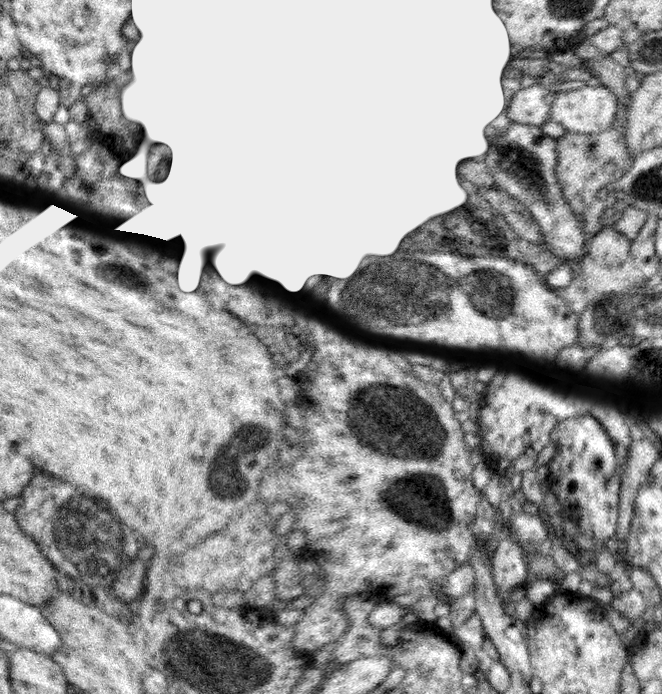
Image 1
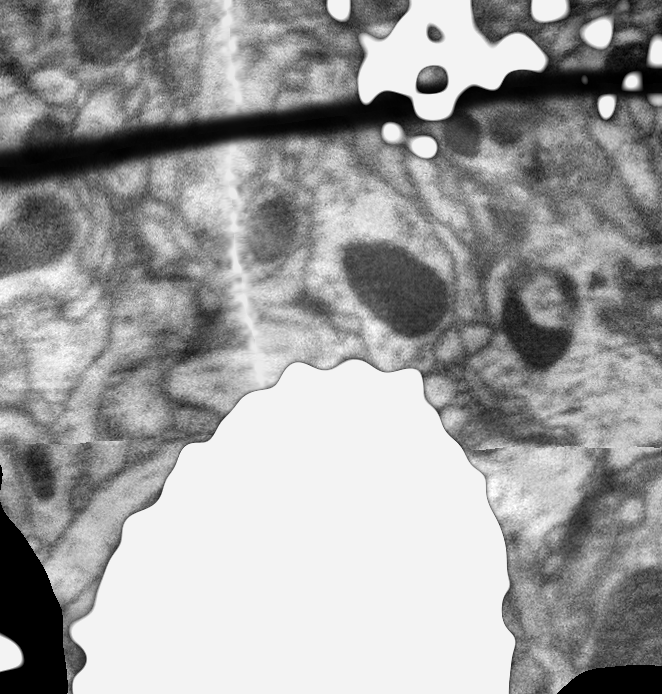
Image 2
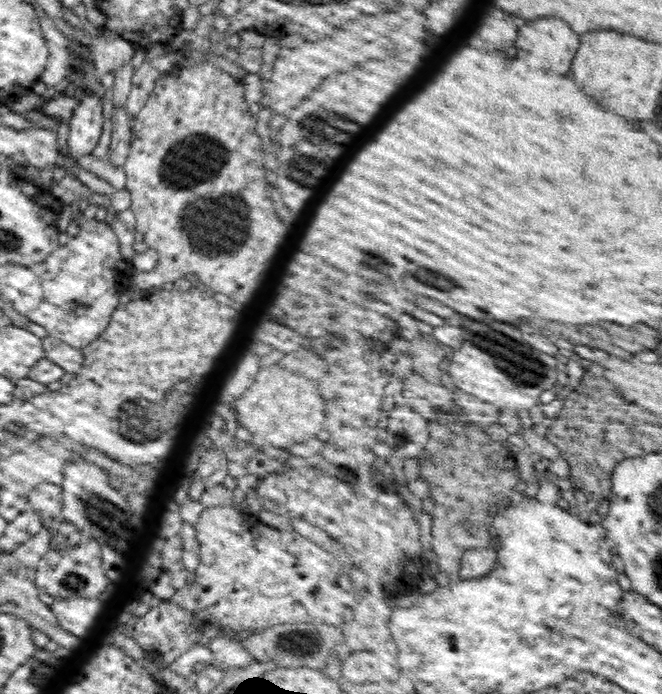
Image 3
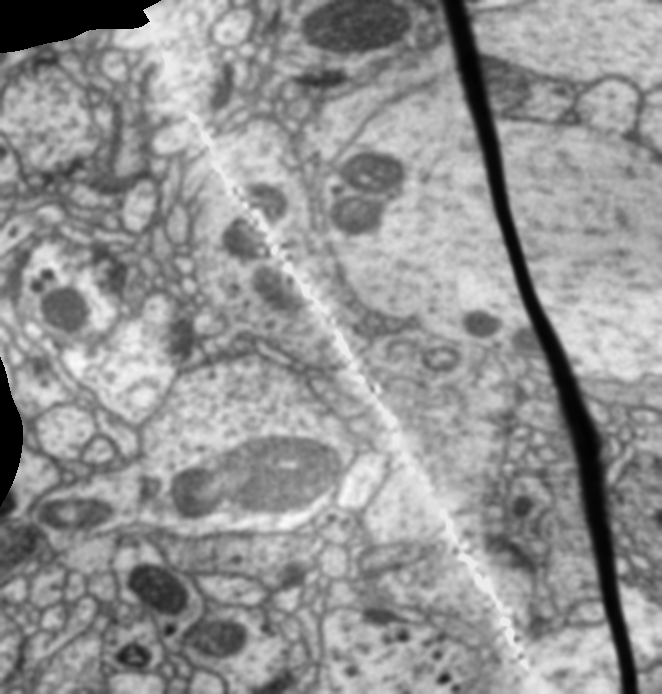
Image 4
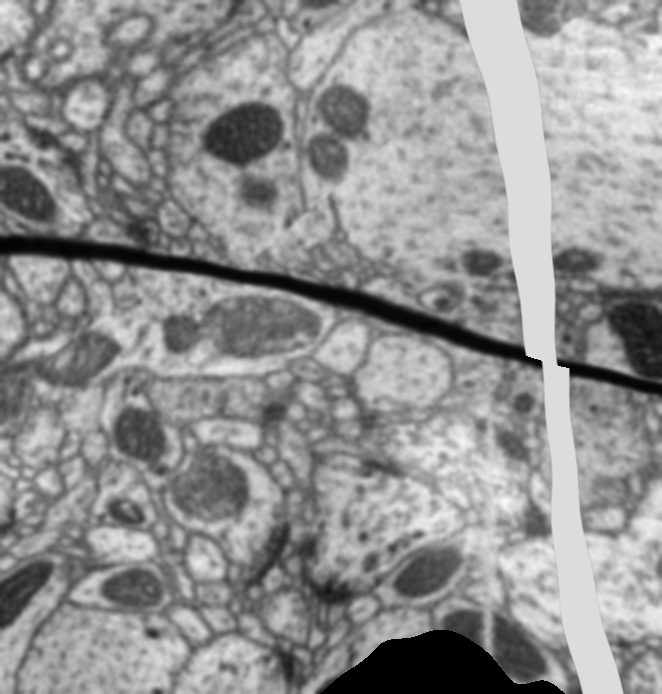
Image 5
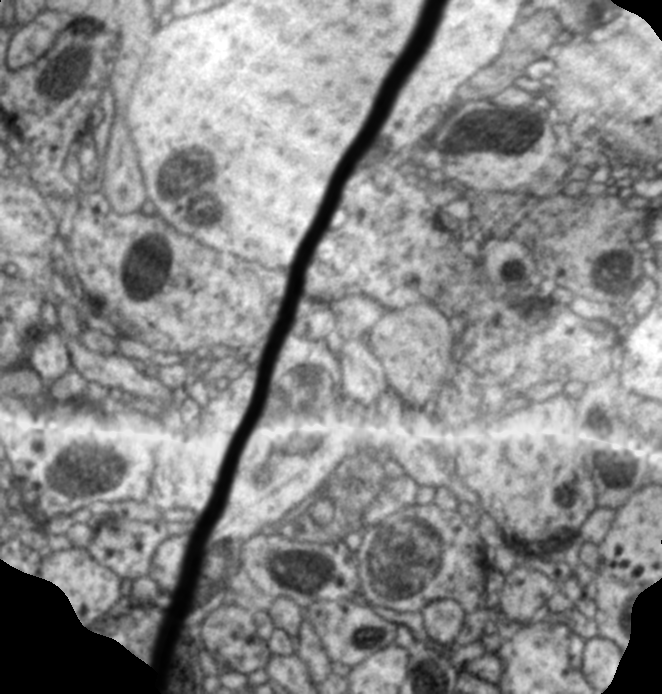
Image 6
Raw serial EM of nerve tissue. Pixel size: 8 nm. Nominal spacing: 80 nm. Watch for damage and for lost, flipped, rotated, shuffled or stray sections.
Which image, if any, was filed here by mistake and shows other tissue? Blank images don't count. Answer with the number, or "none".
2

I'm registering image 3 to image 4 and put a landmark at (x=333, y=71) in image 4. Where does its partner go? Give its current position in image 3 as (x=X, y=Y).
(x=282, y=21)

